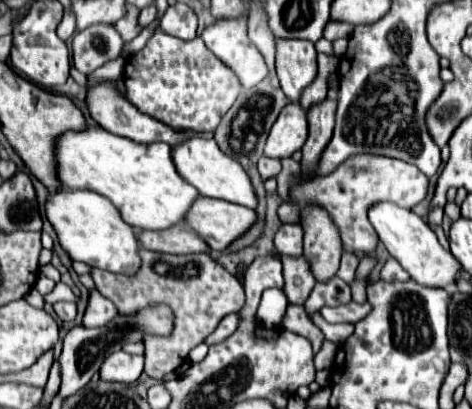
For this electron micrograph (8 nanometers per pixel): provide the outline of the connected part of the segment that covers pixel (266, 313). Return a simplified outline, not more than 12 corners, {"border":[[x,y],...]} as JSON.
{"border":[[281,288],[263,292],[257,320],[277,328],[289,300]]}

